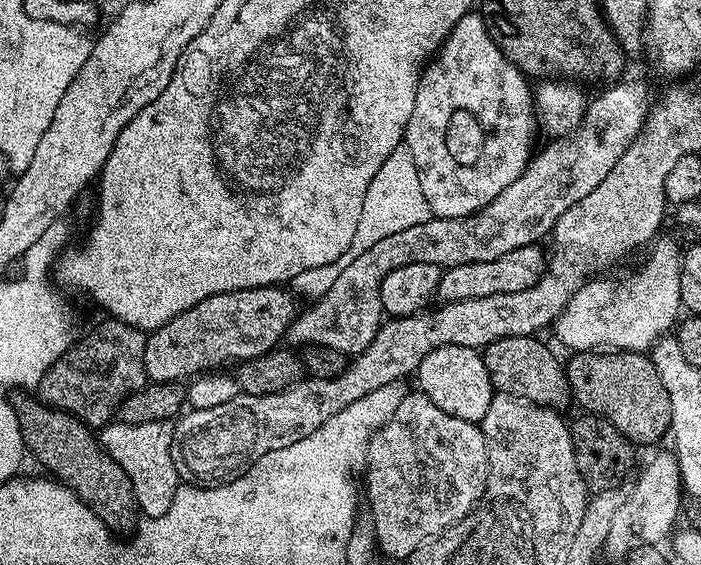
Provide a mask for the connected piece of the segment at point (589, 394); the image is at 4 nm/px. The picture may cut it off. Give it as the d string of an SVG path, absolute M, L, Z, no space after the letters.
M588 351L577 352L572 358L566 364L570 396L584 407L581 409L585 413L601 416L636 446L656 444L663 436L665 439L669 435L672 426L670 394L666 394L666 386L662 378L658 378L658 370L654 370L651 355L643 351Z

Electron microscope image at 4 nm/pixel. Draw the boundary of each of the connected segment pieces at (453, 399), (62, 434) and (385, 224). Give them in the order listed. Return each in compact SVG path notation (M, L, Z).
M464 346L439 347L431 351L416 371L417 387L440 410L462 421L479 423L486 416L494 389L486 370L483 355L475 348Z
M24 394L20 401L15 401L14 407L16 409L16 417L18 418L18 426L22 430L22 438L24 439L24 447L30 453L31 459L32 456L37 460L38 463L41 464L44 468L49 468L51 475L55 477L59 483L64 484L76 497L78 497L82 503L91 510L91 512L98 517L98 519L107 526L109 530L116 534L131 534L135 532L136 525L138 523L138 509L136 507L136 495L134 494L134 490L132 489L132 483L130 482L130 478L126 474L126 470L122 470L120 466L118 466L118 462L114 462L114 458L110 458L110 454L105 452L103 448L100 446L100 441L98 439L97 433L93 431L93 429L89 428L87 424L82 423L81 420L77 416L71 416L68 412L63 412L60 408L53 408L39 399L33 398L31 400L31 395Z
M406 146L396 148L394 154L390 154L390 158L382 162L382 170L374 174L366 190L366 202L362 202L362 218L358 218L358 230L354 230L354 242L350 242L350 250L346 250L346 254L342 254L342 258L332 264L314 266L314 270L302 270L302 274L290 281L291 291L297 297L305 296L305 301L316 300L326 294L326 290L330 290L330 285L338 279L338 274L342 274L342 270L346 270L346 266L350 266L350 262L354 262L358 254L366 254L366 250L370 250L374 242L387 238L389 234L398 234L409 226L418 226L418 222L426 222L429 218L426 194L422 194L414 158Z

